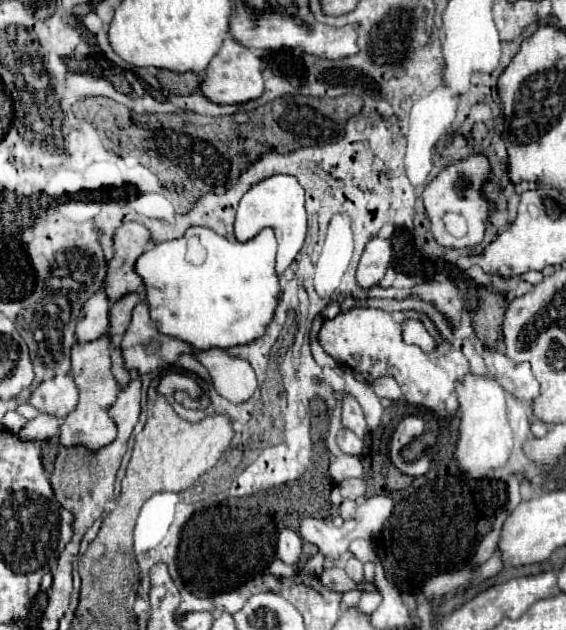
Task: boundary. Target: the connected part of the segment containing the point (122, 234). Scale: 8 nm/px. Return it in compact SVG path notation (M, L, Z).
M125 223L117 229L113 237L113 257L107 263L105 275L105 293L111 303L137 291L137 287L143 283L135 273L135 261L145 251L149 241L151 235L141 223Z

